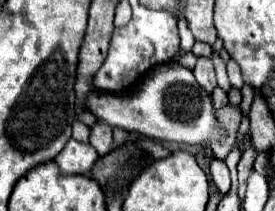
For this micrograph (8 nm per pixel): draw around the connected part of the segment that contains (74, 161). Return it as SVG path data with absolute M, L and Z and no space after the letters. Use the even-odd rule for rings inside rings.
M70 138L64 150L54 160L64 174L88 174L98 160L98 152L90 144Z

